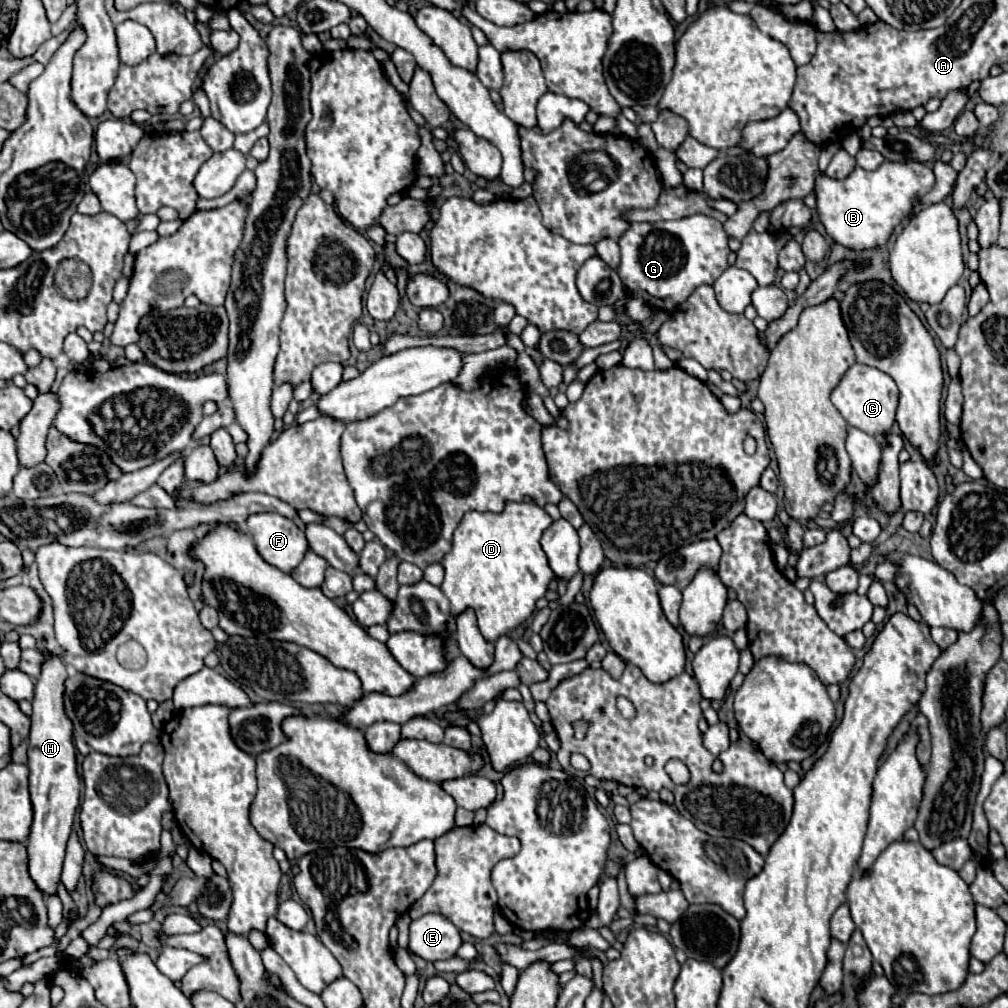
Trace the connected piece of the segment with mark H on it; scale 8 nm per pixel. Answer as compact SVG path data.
M48 655L42 665L32 701L32 729L28 737L28 769L30 769L30 799L34 821L26 841L28 875L42 895L56 895L66 853L66 843L72 833L74 815L80 803L80 777L76 773L76 747L72 743L72 723L64 713L64 681L66 667L62 659Z

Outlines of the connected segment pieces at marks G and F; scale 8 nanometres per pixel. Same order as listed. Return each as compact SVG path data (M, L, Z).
M690 215L678 221L632 223L618 239L622 261L618 275L632 297L646 301L652 309L672 313L696 287L714 285L728 269L728 235L724 225L708 215Z
M278 513L250 515L246 519L246 531L250 533L262 559L284 573L290 573L308 551L304 533L292 519L286 519Z

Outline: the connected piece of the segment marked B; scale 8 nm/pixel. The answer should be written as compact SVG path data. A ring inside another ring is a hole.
M884 161L876 171L856 167L846 179L830 179L824 173L816 175L816 213L826 227L826 233L840 245L852 251L882 247L888 243L894 229L912 213L912 205L934 187L934 173L920 161L896 163Z

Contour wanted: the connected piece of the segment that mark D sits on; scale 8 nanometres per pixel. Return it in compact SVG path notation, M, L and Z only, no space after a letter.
M506 501L502 513L478 513L478 511L468 511L456 533L454 533L454 543L450 553L444 555L444 569L446 577L440 589L452 603L452 613L458 615L466 607L472 607L478 617L478 627L488 641L496 641L500 635L514 631L518 625L522 625L536 607L536 601L544 597L548 591L548 583L552 581L554 573L550 571L550 565L546 563L546 553L542 551L540 539L542 533L552 525L552 517L538 507L536 503L516 503L516 501Z

